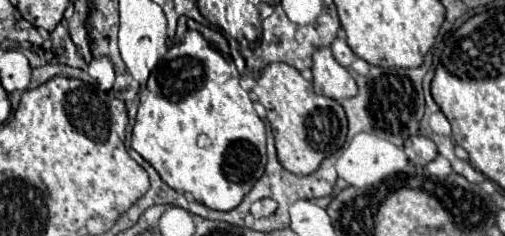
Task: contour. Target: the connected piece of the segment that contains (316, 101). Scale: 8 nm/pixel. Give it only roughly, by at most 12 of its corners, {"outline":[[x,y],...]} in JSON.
{"outline":[[290,64],[252,92],[278,160],[308,176],[344,146],[344,108]]}

